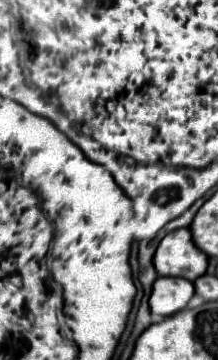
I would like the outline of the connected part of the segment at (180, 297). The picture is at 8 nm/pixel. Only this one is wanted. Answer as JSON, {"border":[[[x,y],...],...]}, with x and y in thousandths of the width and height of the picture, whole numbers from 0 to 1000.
{"border":[[[734,769],[688,819],[688,858],[706,875],[798,875],[835,864],[890,825],[890,786],[826,769]]]}

